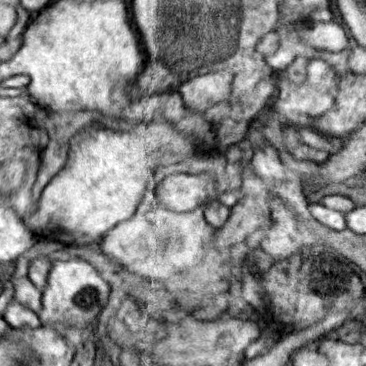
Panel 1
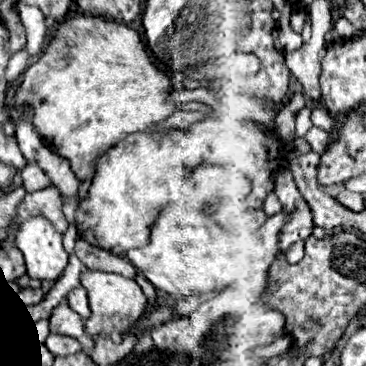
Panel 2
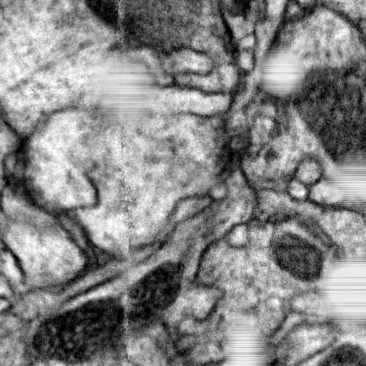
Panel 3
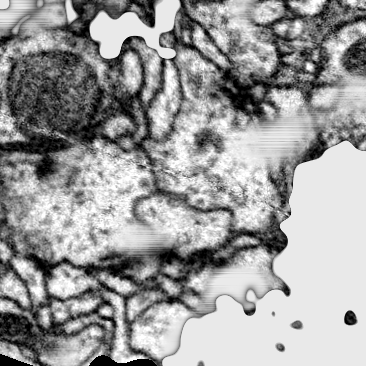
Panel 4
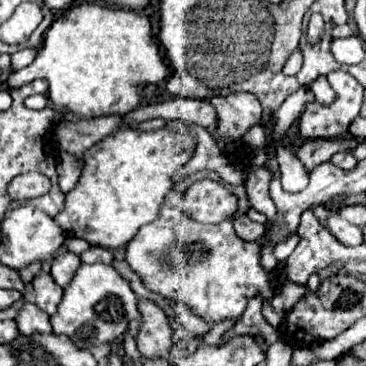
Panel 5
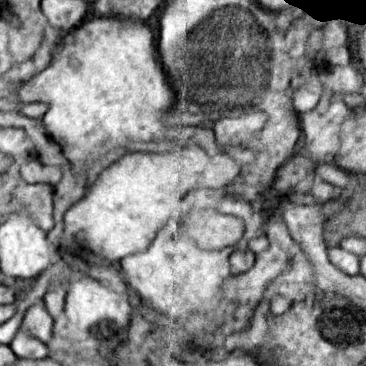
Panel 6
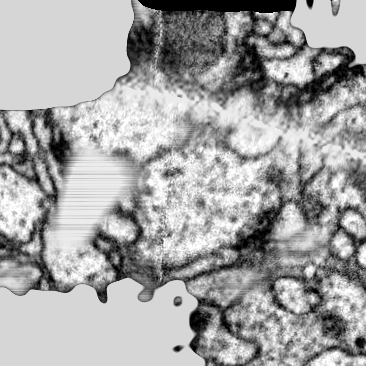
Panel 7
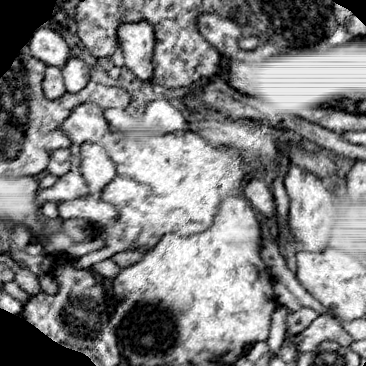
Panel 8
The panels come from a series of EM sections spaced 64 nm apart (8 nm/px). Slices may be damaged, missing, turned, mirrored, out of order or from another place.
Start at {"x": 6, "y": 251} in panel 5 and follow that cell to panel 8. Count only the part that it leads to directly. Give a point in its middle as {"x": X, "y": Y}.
{"x": 335, "y": 278}

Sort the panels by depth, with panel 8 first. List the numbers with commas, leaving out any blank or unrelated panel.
8, 7, 4, 3, 2, 6, 1, 5

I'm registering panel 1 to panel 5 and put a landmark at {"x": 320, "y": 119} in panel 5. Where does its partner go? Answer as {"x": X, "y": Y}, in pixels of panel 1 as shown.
{"x": 293, "y": 108}

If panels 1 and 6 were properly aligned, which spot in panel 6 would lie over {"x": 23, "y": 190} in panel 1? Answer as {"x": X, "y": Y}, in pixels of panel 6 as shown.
{"x": 43, "y": 214}

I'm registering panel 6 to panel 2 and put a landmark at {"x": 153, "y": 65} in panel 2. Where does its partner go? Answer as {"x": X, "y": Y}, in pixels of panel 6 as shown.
{"x": 162, "y": 72}

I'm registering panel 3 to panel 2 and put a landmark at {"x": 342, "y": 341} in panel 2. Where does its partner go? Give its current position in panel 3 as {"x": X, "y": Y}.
{"x": 278, "y": 336}

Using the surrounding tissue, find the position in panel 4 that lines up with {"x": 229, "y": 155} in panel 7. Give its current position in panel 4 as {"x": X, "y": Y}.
{"x": 174, "y": 121}

